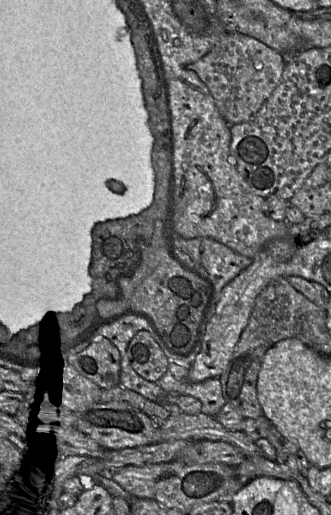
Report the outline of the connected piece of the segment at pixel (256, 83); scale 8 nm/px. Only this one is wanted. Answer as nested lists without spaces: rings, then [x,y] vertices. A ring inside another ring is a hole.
[[[225,32],[215,47],[194,64],[194,71],[208,87],[229,125],[249,121],[280,83],[285,62],[282,54],[264,43],[238,33]]]

